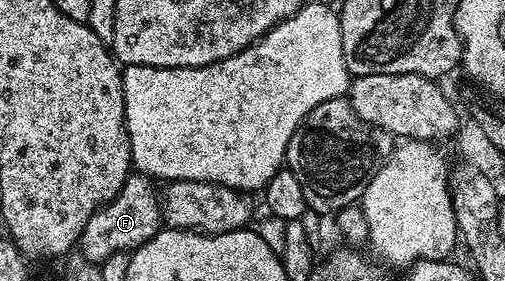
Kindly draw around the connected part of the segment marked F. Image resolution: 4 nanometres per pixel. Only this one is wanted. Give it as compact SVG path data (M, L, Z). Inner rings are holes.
M127 177L124 187L120 187L117 195L107 205L100 206L92 219L88 219L80 242L82 256L101 263L117 252L130 253L139 249L144 243L148 243L148 239L155 237L164 225L164 205L157 187L159 188L149 177Z

